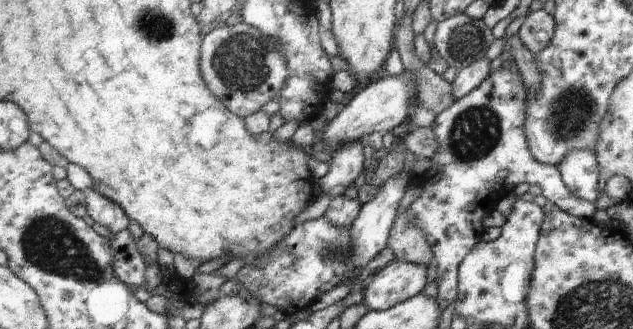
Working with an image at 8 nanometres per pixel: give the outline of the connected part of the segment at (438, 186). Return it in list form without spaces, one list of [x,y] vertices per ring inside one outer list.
[[[500,67],[433,122],[441,149],[424,175],[427,183],[422,188],[422,196],[410,210],[414,213],[414,222],[434,249],[440,272],[436,280],[438,298],[444,308],[459,298],[462,261],[486,230],[482,218],[496,209],[496,202],[512,194],[513,188],[521,182],[540,186],[547,202],[558,206],[562,212],[593,219],[595,204],[572,194],[557,166],[538,162],[529,151],[524,131],[526,101],[524,76],[519,71]]]

